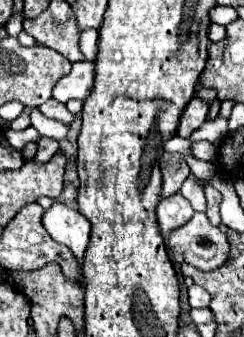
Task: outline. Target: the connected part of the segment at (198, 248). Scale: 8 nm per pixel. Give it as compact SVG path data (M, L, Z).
M194 213L194 217L170 233L168 247L178 263L190 263L202 271L218 269L228 259L226 235L210 225L206 213Z

